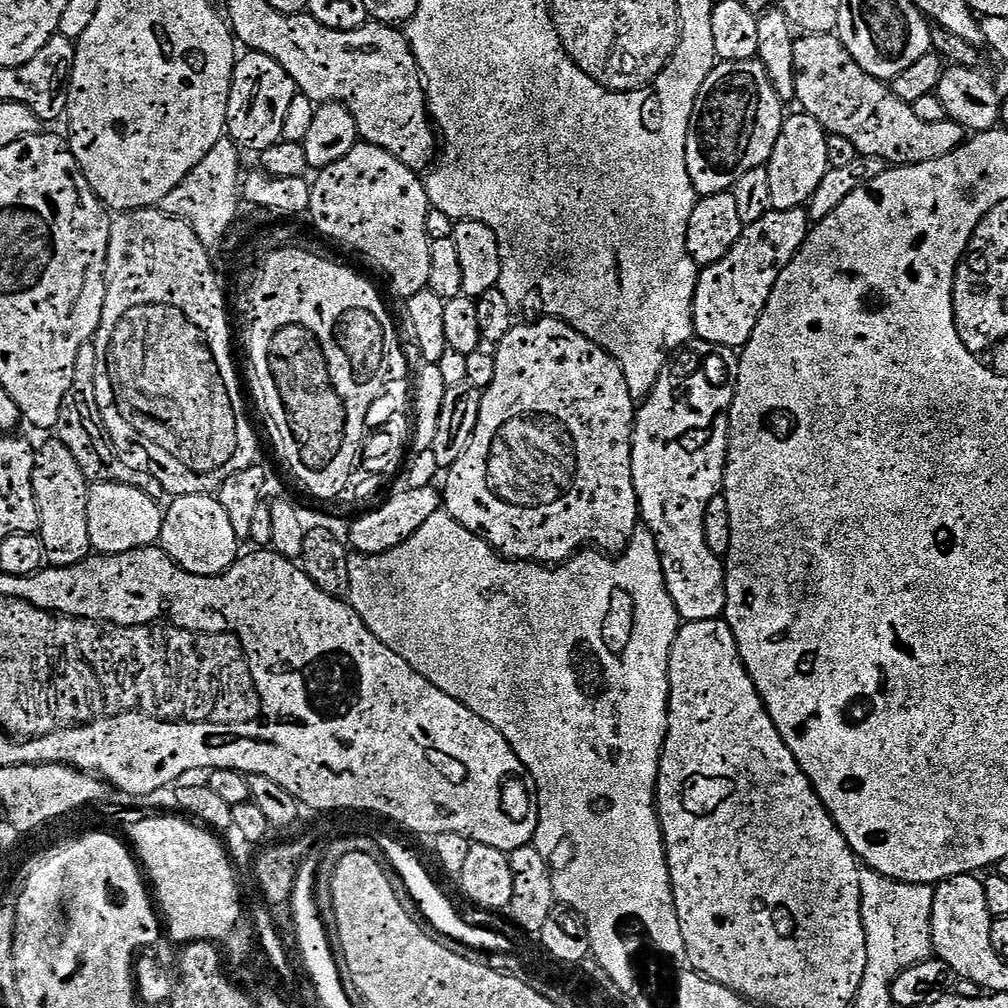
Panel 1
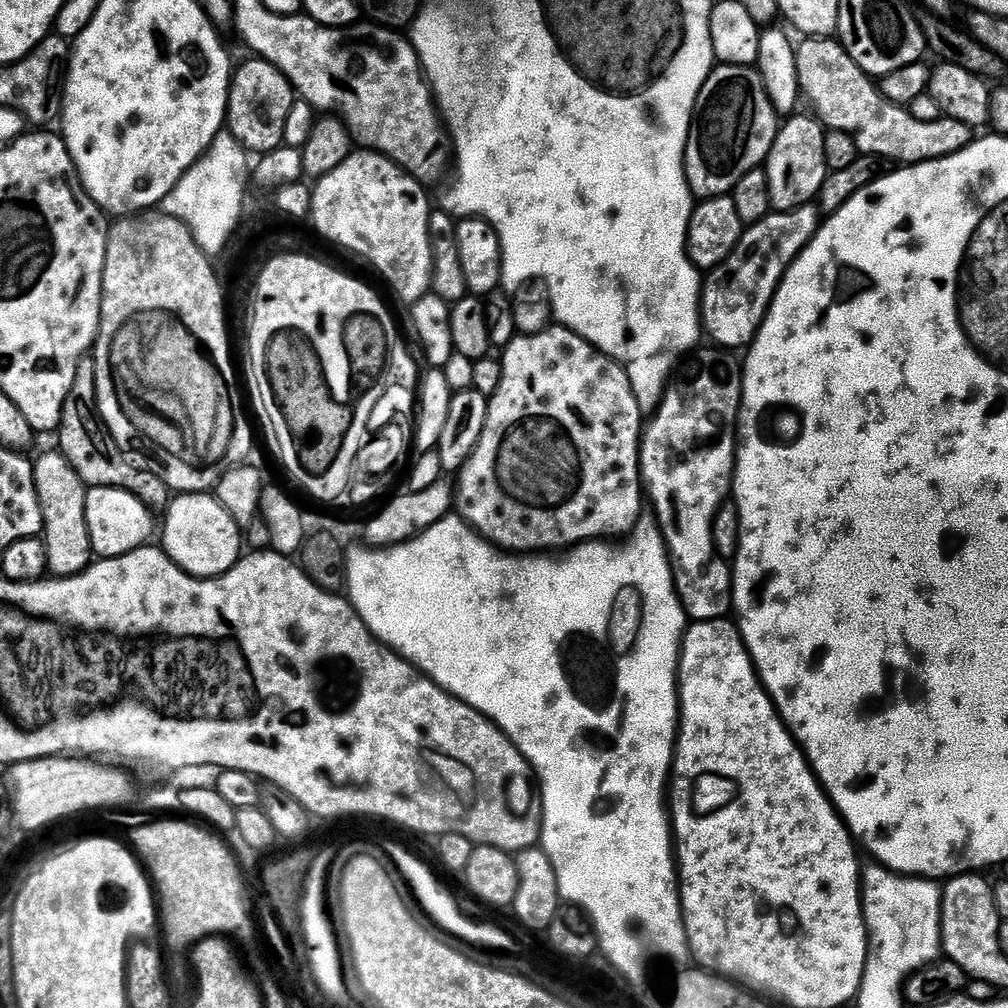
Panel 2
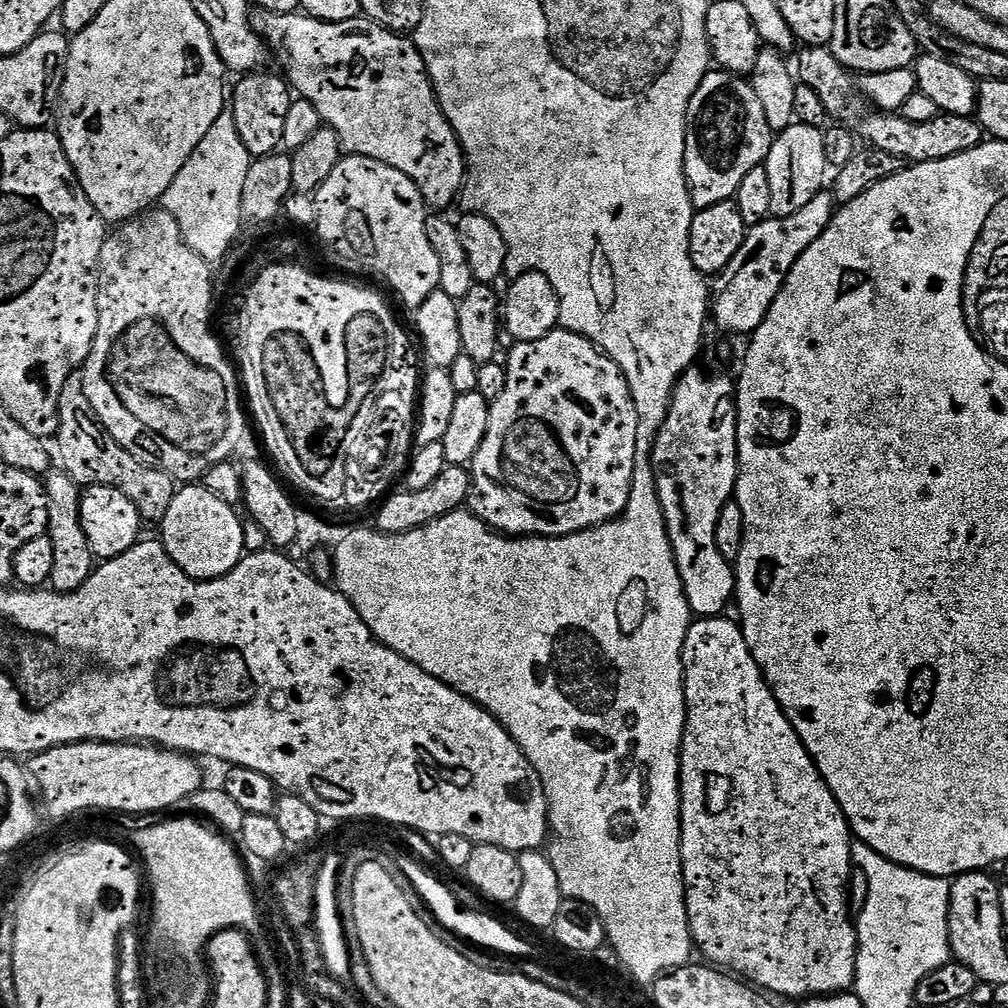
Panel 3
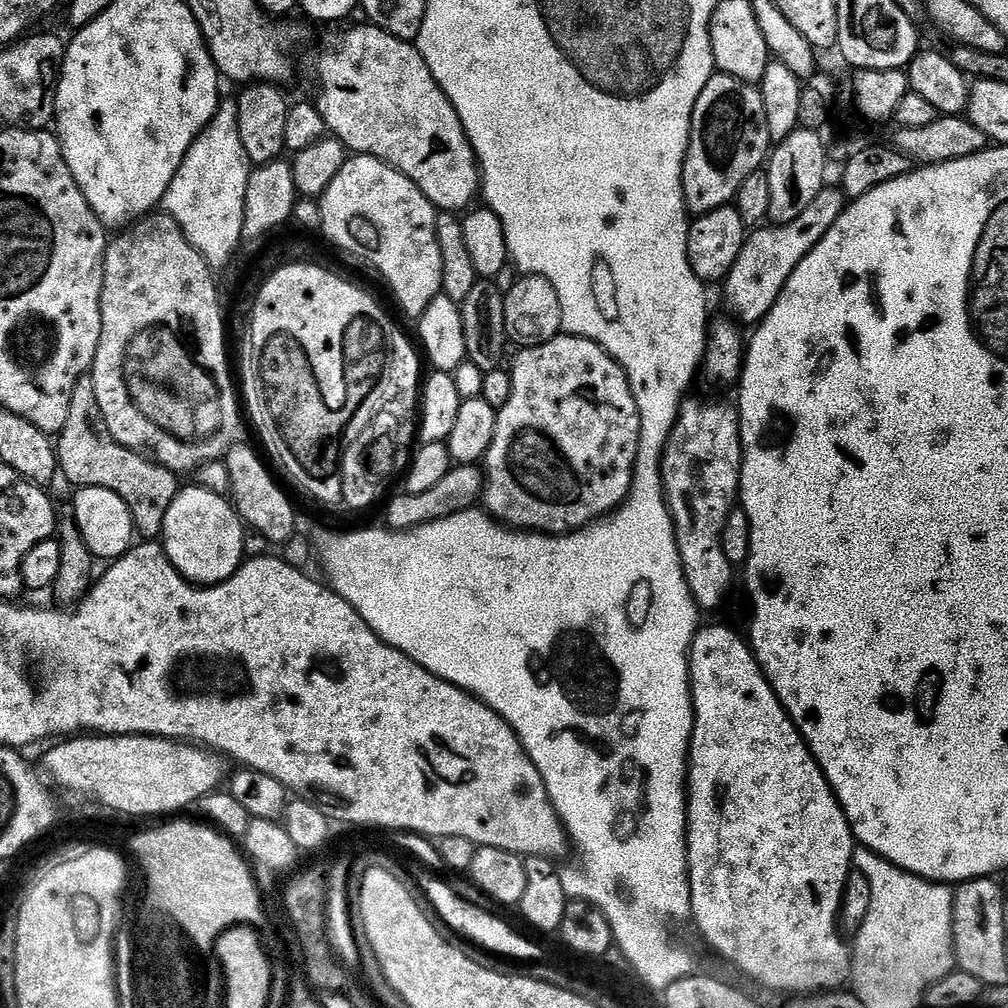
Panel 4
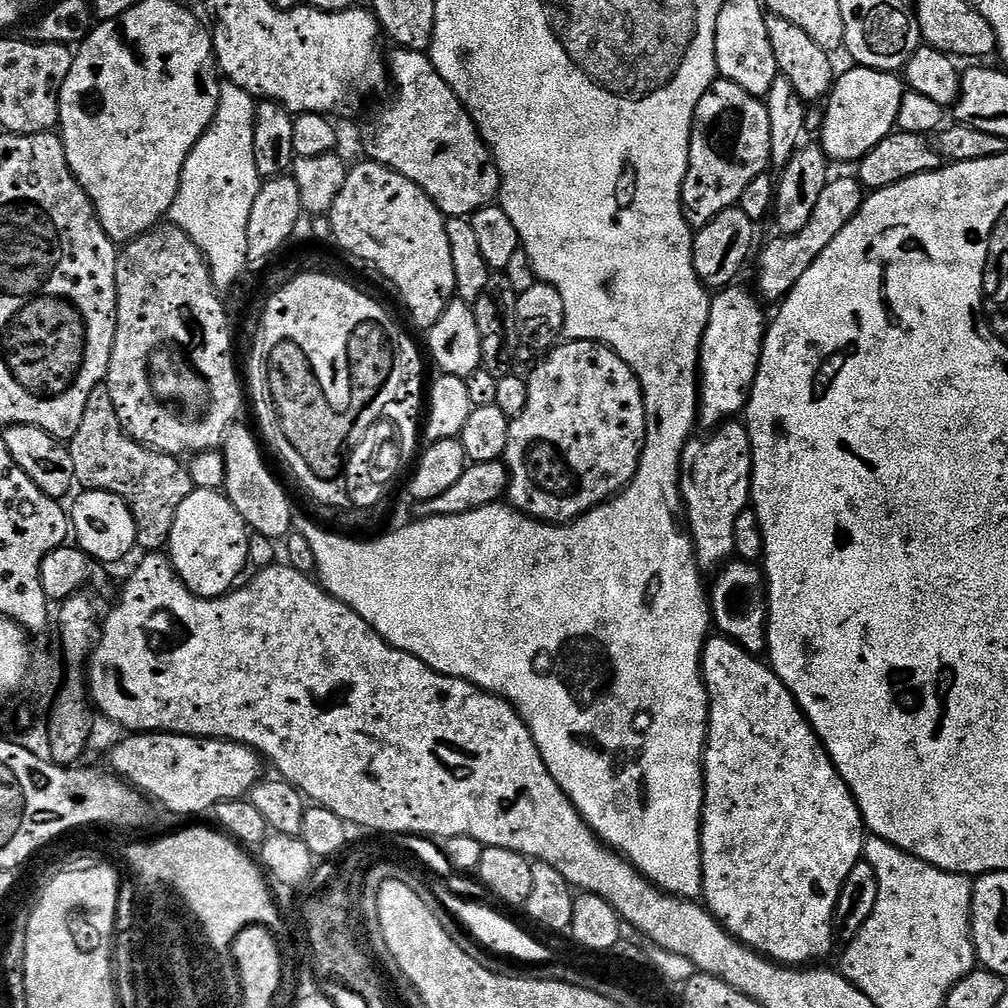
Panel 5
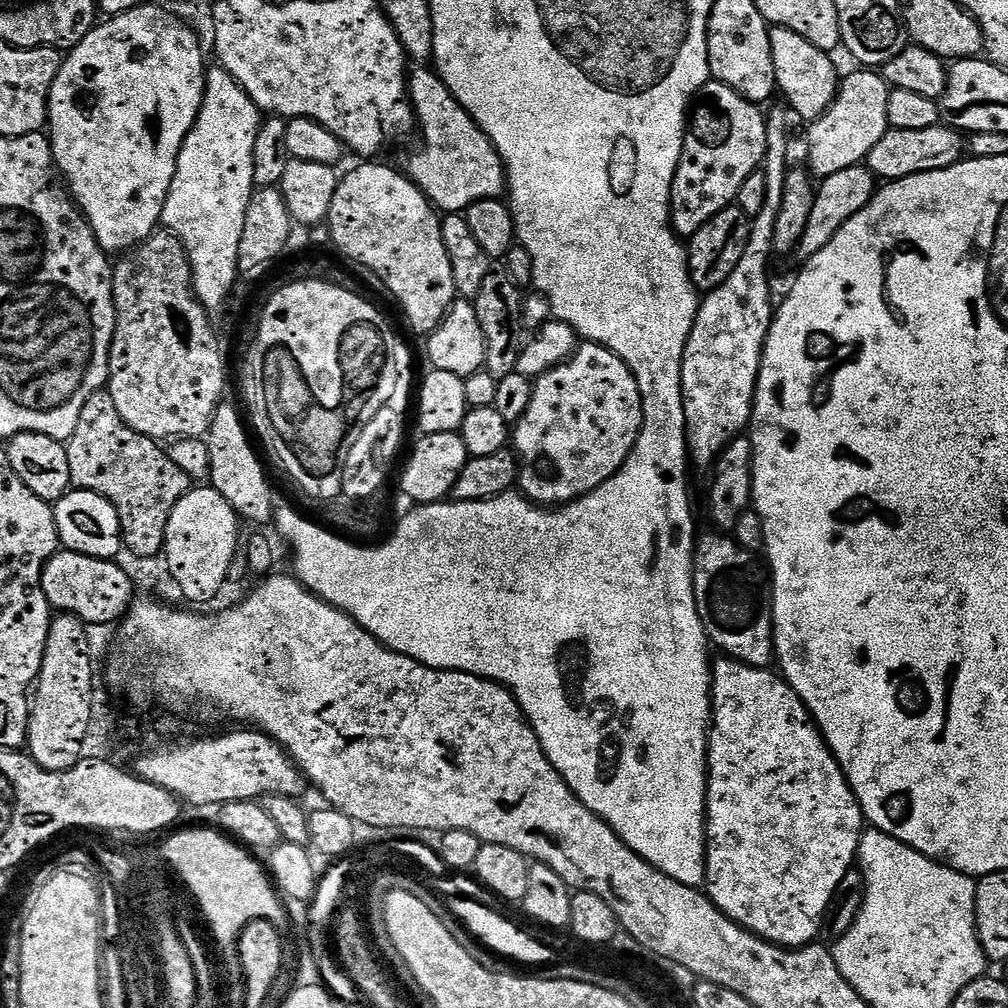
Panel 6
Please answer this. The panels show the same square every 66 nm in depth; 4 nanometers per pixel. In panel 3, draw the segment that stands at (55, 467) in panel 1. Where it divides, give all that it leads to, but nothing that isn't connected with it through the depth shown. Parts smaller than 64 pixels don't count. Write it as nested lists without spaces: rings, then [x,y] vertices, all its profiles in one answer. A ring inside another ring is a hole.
[[[63,470],[47,473],[44,494],[48,498],[48,526],[50,529],[50,547],[52,549],[52,574],[50,584],[55,591],[63,594],[74,592],[86,583],[94,571],[94,557],[90,542],[82,530],[80,517],[81,485],[75,484]]]

